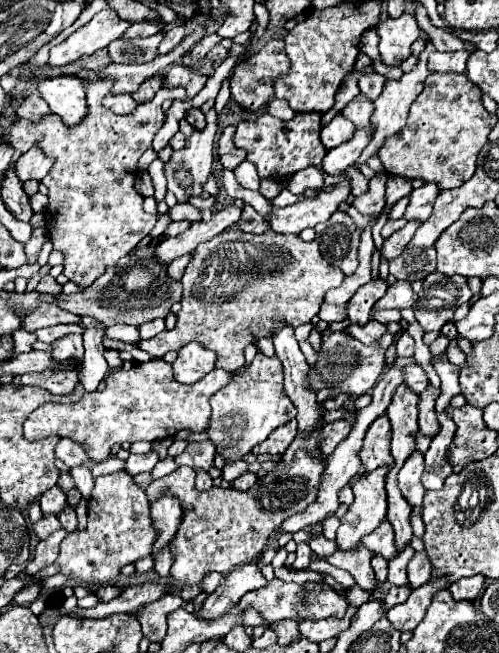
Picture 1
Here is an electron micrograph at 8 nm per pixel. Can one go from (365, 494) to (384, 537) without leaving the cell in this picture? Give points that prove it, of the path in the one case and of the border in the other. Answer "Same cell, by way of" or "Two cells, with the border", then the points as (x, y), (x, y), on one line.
Two cells, with the border (362, 544), (363, 537), (376, 531), (377, 527), (380, 527), (381, 523), (386, 520)

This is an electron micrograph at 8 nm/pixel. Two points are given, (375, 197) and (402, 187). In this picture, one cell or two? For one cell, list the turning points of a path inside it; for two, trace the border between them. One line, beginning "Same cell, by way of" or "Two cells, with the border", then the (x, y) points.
Two cells, with the border (383, 210), (383, 207), (386, 203), (385, 193), (386, 180), (388, 174)

